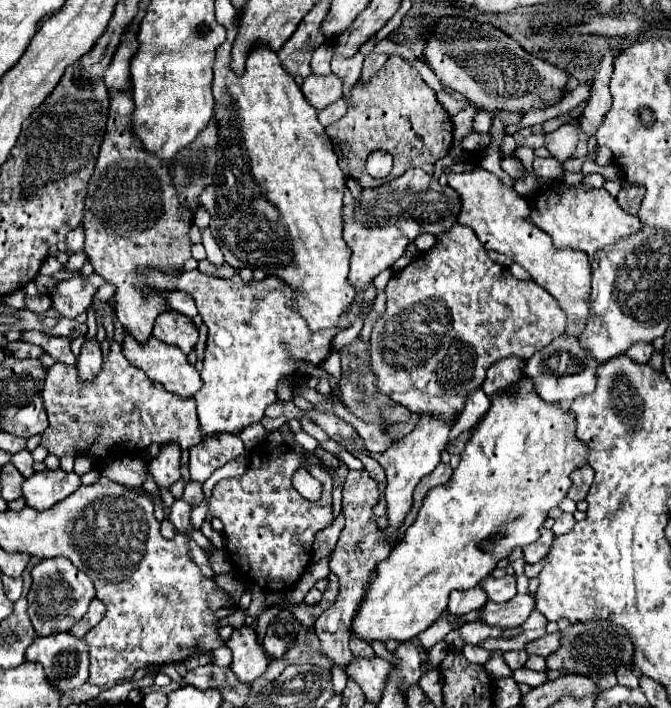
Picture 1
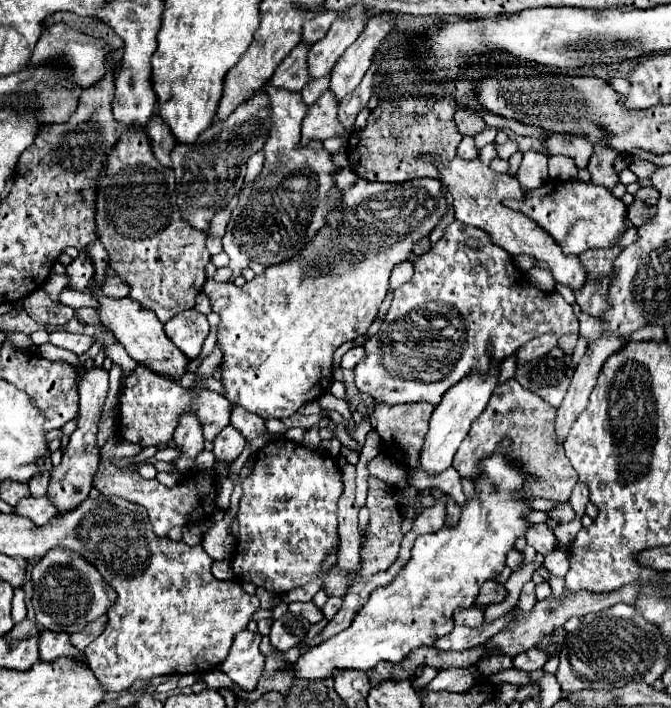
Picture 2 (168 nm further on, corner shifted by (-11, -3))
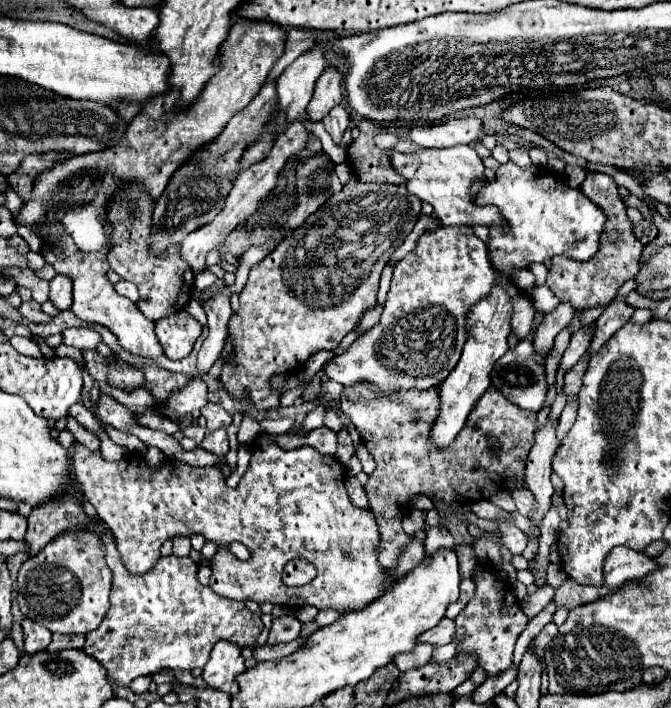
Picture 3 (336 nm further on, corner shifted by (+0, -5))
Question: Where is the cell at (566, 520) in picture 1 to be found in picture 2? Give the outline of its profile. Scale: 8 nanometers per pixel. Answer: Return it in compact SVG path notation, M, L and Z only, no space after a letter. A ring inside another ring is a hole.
M561 503L553 511L549 511L549 517L555 519L557 523L571 523L575 519L575 511L569 503Z

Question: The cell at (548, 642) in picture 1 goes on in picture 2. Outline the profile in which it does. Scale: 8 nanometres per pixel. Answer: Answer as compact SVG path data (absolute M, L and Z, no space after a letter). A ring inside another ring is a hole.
M529 649L525 653L519 653L515 659L513 659L513 665L517 669L525 669L525 671L535 671L535 669L541 669L547 661L551 659L551 655L545 651L545 649Z

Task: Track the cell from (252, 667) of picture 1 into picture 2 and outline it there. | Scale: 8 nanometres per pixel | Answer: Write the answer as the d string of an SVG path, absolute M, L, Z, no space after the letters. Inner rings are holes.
M251 631L237 633L227 659L219 667L243 691L253 691L263 673L265 655L259 651L261 639L263 639L261 633L251 633Z

